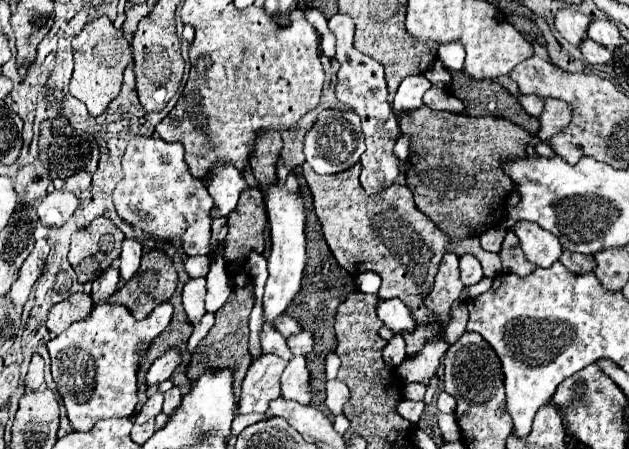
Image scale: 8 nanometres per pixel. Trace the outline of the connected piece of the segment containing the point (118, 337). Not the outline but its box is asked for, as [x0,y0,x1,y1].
[47,302,173,432]

